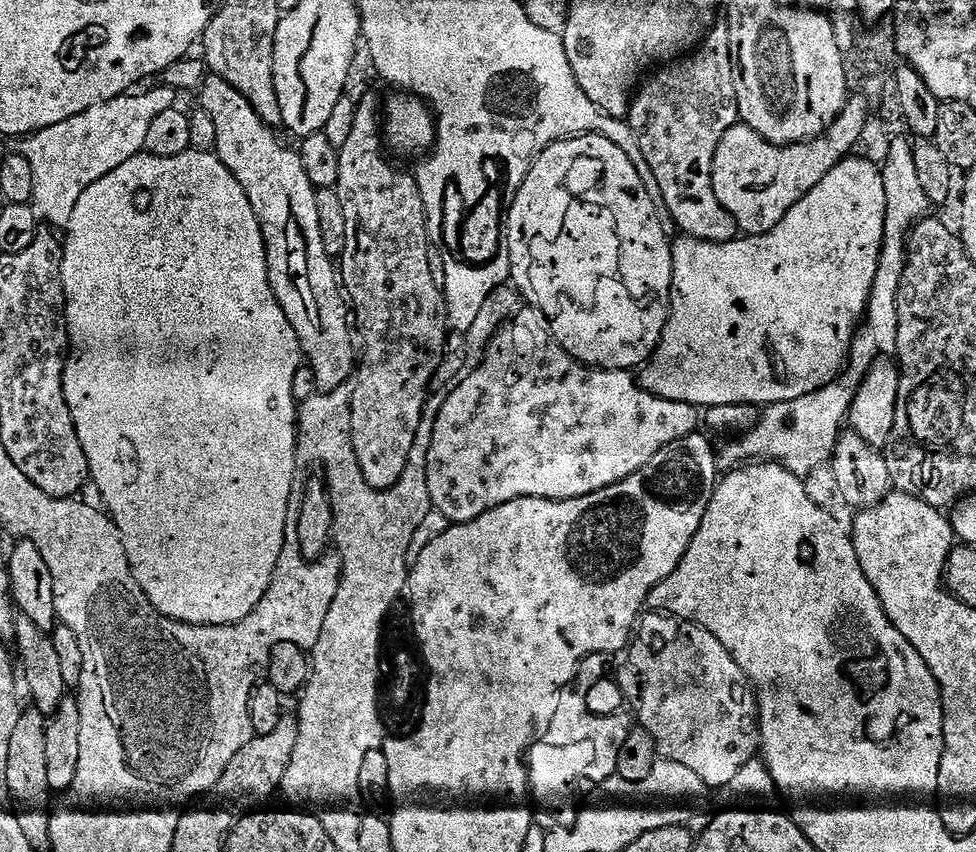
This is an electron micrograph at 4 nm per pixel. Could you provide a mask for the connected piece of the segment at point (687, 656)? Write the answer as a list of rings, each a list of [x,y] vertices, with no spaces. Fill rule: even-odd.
[[[648,615],[639,621],[638,631],[626,652],[633,670],[644,683],[639,723],[650,730],[657,753],[663,759],[686,766],[700,779],[701,785],[709,784],[712,788],[735,785],[760,752],[760,705],[755,688],[746,678],[742,666],[738,666],[734,656],[711,630],[696,622],[666,625],[665,615]]]

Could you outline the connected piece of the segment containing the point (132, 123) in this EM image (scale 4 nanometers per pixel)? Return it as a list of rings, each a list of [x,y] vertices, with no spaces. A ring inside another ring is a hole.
[[[157,86],[149,92],[139,92],[119,96],[105,104],[90,106],[90,110],[74,118],[66,118],[66,122],[58,122],[58,126],[31,133],[23,141],[25,144],[22,154],[26,162],[30,162],[30,170],[34,170],[31,205],[41,221],[49,220],[52,224],[66,226],[84,191],[106,174],[110,174],[110,170],[118,170],[122,162],[132,156],[141,155],[144,152],[146,134],[154,123],[154,118],[158,118],[162,110],[177,107],[178,92],[175,88]]]

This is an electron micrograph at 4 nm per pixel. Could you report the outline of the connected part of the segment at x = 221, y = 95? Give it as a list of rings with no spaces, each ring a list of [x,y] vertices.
[[[205,75],[198,89],[199,96],[199,111],[210,114],[218,133],[214,149],[216,157],[224,163],[226,170],[230,170],[230,174],[234,174],[234,178],[238,178],[242,190],[246,190],[246,198],[250,198],[250,206],[254,206],[254,214],[264,235],[269,282],[290,326],[294,326],[294,334],[298,334],[303,359],[316,373],[317,389],[333,392],[336,388],[345,387],[353,379],[358,364],[354,332],[350,327],[350,308],[338,279],[337,265],[333,257],[328,256],[323,244],[321,223],[318,222],[317,189],[310,178],[306,178],[306,166],[302,166],[299,151],[295,147],[287,148],[280,141],[281,133],[262,122],[258,114],[254,114],[254,106],[250,106],[250,102],[246,102],[246,98],[242,98],[242,94],[238,94],[238,90],[234,90],[234,86],[221,76]]]

